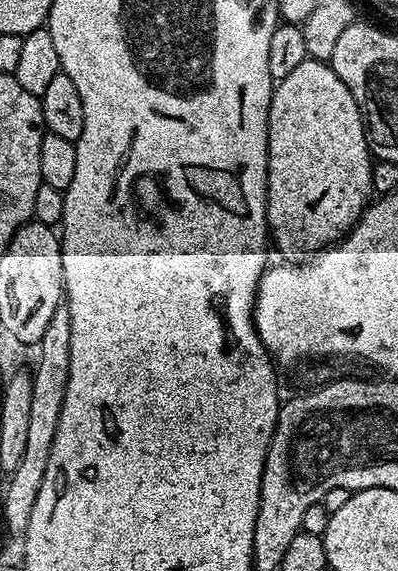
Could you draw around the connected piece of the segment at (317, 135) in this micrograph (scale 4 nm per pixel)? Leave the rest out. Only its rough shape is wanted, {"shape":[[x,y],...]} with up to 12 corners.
{"shape":[[298,63],[268,108],[275,248],[343,241],[374,158],[331,64]]}

